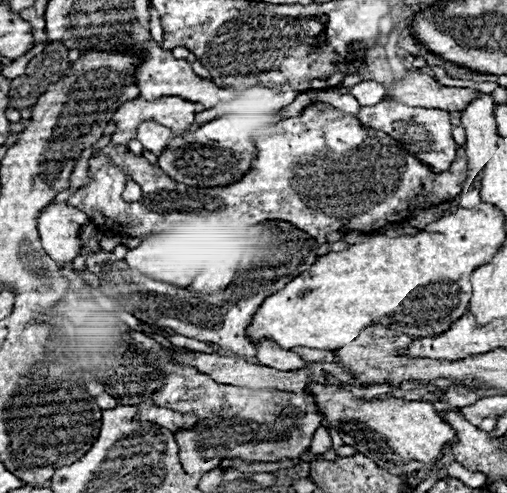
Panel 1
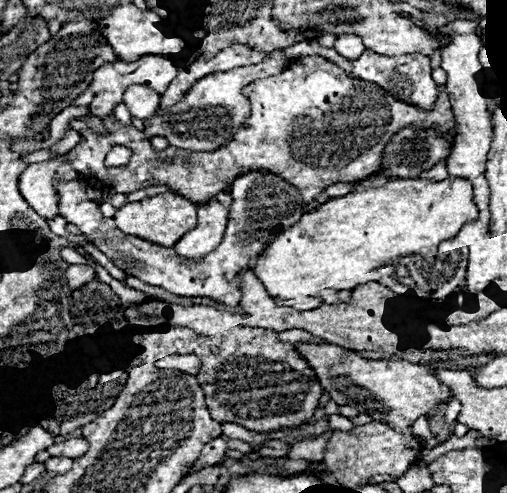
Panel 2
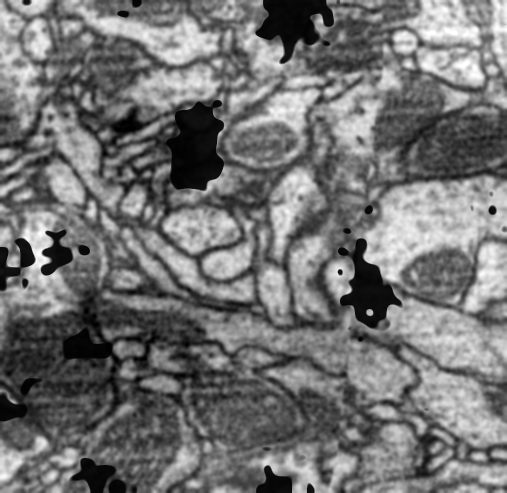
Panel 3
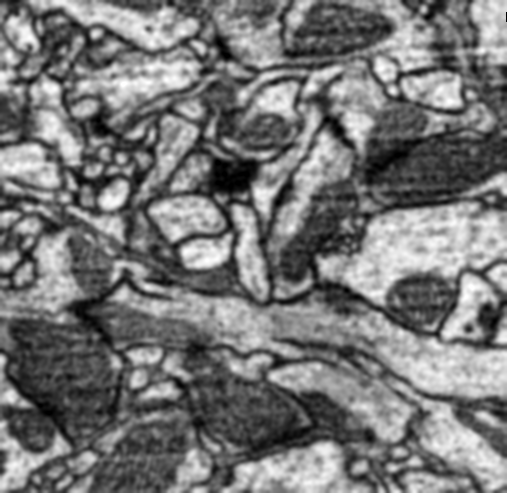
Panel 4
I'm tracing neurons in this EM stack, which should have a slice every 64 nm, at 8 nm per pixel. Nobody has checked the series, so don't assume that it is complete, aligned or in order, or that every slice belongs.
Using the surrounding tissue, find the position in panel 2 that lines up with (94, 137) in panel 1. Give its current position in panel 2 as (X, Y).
(78, 100)

